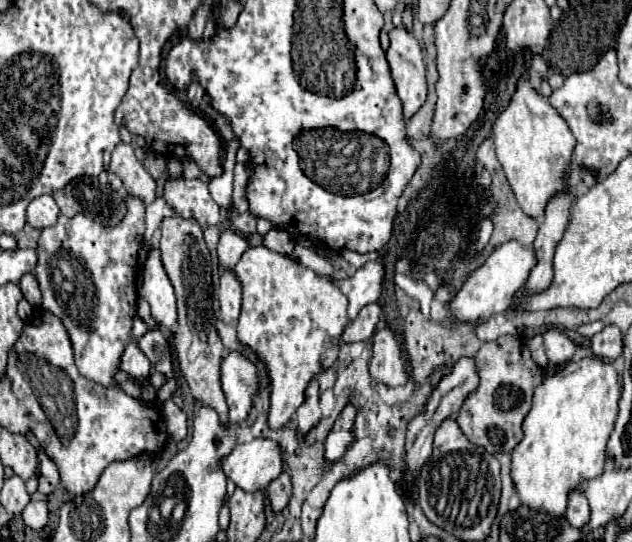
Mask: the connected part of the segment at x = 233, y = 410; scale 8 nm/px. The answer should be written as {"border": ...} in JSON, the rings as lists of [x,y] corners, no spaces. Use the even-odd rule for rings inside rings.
{"border":[[[229,353],[221,363],[221,387],[229,405],[229,421],[241,423],[251,411],[251,399],[259,389],[257,369],[241,353]]]}

